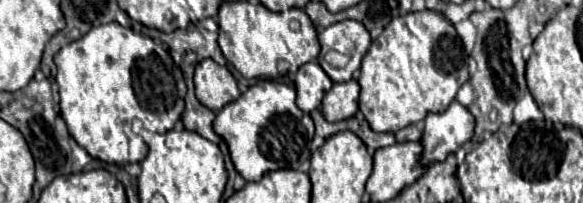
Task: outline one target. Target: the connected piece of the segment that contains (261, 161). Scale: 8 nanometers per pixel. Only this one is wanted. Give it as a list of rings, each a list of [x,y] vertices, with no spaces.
[[[261,80],[237,100],[229,102],[217,114],[213,130],[227,142],[237,172],[249,182],[259,180],[271,170],[301,168],[309,160],[309,144],[315,134],[311,116],[295,104],[295,90],[273,80]]]

